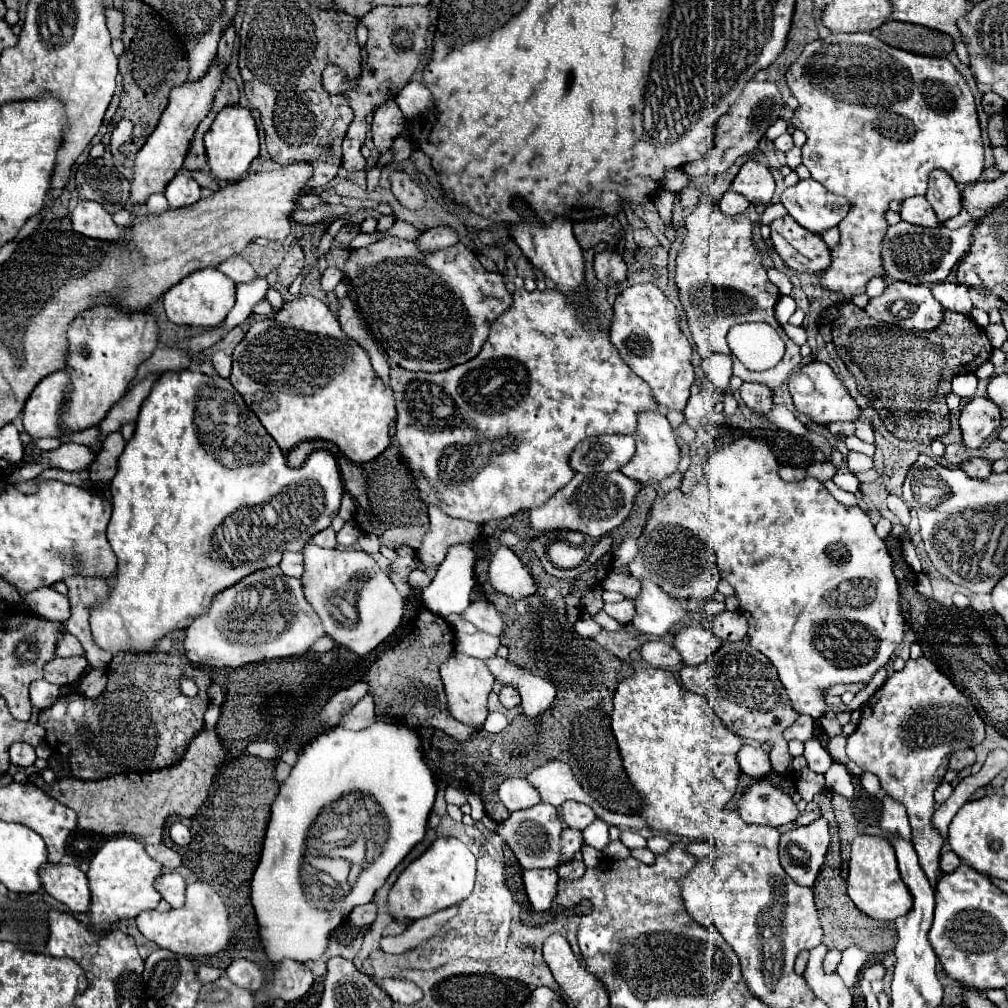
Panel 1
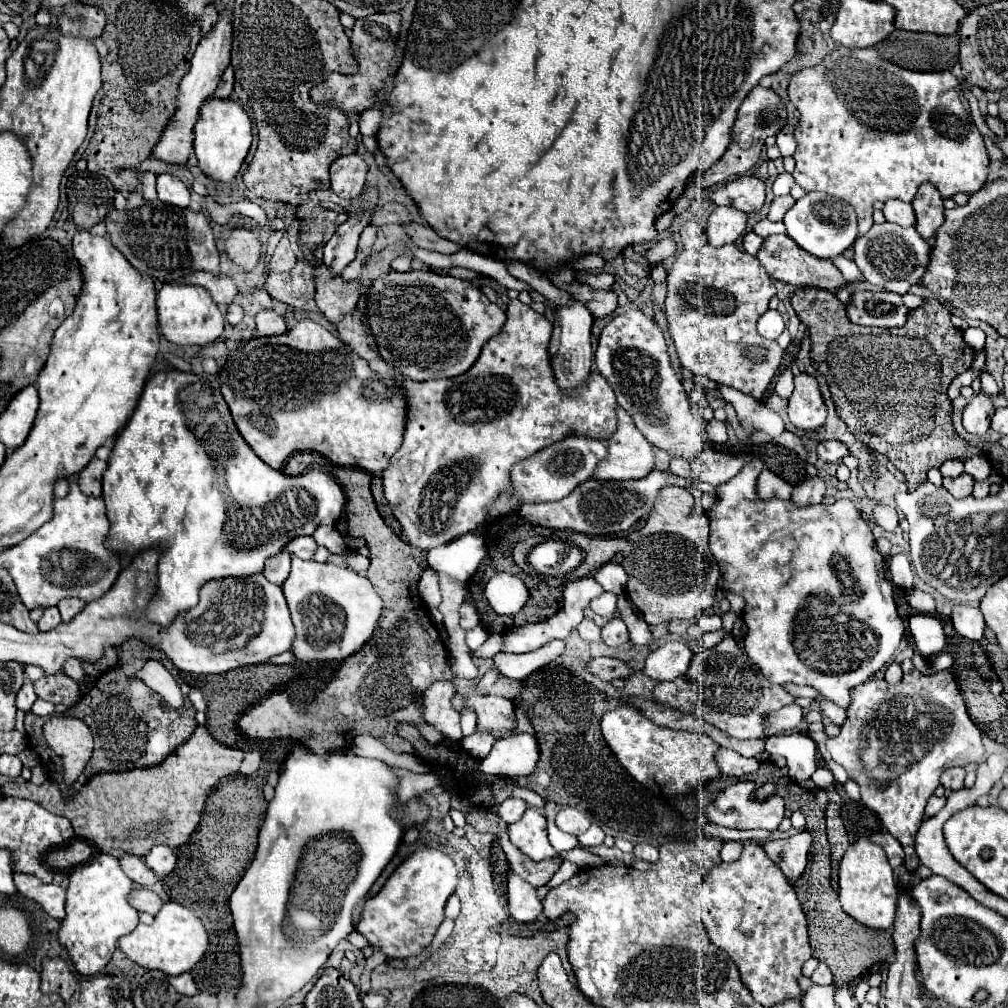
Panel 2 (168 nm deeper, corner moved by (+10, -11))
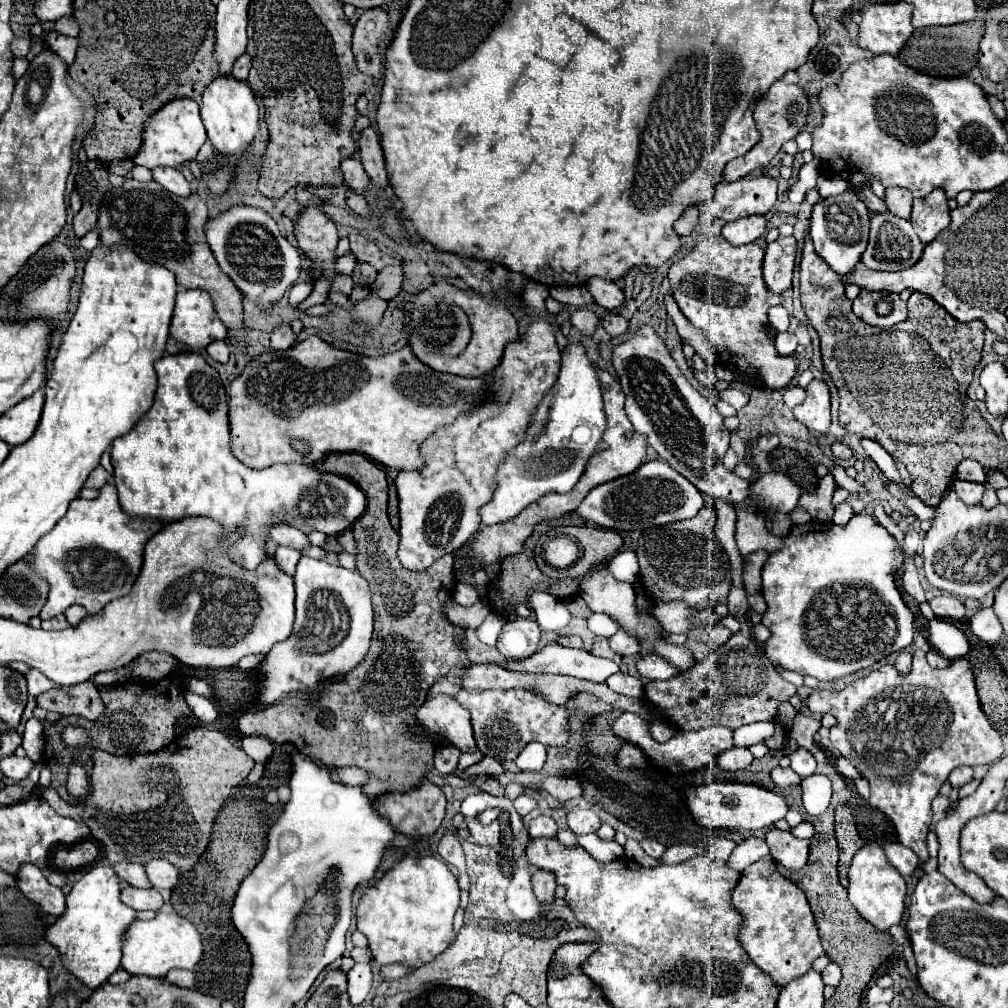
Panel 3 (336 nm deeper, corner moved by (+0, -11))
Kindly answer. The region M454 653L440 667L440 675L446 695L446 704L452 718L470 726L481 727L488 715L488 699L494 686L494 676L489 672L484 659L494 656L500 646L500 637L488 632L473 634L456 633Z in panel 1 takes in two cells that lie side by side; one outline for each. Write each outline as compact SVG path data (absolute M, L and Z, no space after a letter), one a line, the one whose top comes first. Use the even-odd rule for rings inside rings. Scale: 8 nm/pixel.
M478 631L473 634L456 633L454 653L465 654L472 658L486 659L494 656L500 646L500 637L488 632Z
M452 653L440 667L440 675L446 695L446 704L452 718L470 726L481 727L488 715L488 699L494 686L494 676L489 672L484 659L465 654Z

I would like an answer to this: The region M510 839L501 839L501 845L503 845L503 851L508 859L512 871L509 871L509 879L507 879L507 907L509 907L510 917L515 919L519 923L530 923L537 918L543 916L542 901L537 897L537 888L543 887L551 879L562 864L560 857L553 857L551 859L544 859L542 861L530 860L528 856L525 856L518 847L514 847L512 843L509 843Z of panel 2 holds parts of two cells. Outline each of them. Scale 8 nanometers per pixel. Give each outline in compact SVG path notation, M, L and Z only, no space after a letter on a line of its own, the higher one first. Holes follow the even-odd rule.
M507 837L501 839L501 845L503 845L503 851L505 851L505 856L507 856L512 871L533 887L540 888L546 885L553 874L558 871L562 859L558 856L538 862L530 860L518 847L509 843L509 840Z
M514 871L507 879L507 907L510 917L519 923L530 923L543 916L542 901L537 897L537 888L524 881Z

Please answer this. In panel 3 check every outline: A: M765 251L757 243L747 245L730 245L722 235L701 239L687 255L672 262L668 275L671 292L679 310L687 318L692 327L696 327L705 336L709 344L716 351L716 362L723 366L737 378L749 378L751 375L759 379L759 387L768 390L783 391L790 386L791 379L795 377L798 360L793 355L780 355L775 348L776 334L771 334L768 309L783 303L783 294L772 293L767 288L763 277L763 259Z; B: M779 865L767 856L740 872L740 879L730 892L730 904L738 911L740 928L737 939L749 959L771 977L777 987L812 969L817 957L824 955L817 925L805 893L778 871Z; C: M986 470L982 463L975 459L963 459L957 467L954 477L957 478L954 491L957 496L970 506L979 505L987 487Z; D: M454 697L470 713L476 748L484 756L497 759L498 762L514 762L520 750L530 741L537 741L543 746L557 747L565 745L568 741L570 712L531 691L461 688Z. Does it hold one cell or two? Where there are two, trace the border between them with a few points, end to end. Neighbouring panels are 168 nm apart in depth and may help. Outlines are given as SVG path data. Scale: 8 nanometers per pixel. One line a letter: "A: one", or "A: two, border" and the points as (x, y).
A: one
B: one
C: two, border (957, 480), (964, 479), (984, 484)
D: one

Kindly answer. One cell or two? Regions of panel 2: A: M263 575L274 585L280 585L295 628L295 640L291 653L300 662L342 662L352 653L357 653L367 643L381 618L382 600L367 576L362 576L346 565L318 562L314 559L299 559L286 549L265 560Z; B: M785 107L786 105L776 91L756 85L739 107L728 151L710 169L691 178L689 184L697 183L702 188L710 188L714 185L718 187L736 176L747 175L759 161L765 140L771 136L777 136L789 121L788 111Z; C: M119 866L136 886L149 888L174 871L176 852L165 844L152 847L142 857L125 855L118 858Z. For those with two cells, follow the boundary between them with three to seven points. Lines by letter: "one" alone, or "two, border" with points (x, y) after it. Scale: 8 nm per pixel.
A: two, border (292, 556), (290, 558), (289, 572), (282, 586)
B: one
C: two, border (142, 857), (144, 864), (160, 878)

